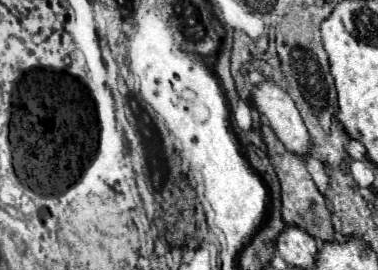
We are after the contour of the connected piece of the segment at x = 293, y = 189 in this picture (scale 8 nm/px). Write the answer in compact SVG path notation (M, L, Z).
M269 125L261 127L261 137L267 145L269 161L275 167L275 173L277 173L279 183L281 183L281 201L283 201L283 221L285 221L285 225L303 227L303 231L307 231L315 239L333 241L335 239L335 229L333 229L333 223L331 223L331 213L327 209L325 197L319 193L319 189L315 187L315 183L313 183L313 179L307 171L305 159L289 153Z

